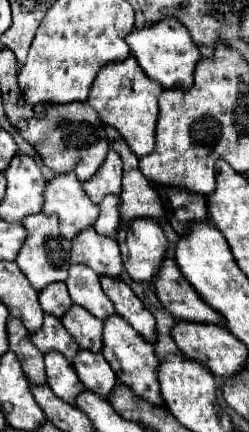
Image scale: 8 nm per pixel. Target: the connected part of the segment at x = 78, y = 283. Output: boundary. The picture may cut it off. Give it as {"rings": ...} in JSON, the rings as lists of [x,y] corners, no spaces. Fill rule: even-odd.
{"rings":[[[70,265],[68,269],[68,293],[76,305],[82,305],[98,319],[106,319],[114,313],[112,301],[106,297],[106,293],[100,287],[100,277],[86,265]]]}

